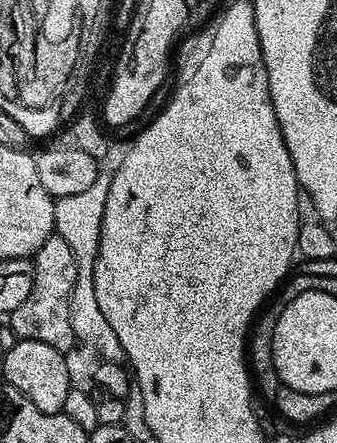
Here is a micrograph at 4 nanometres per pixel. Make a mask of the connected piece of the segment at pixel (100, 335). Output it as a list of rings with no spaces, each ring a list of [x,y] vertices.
[[[101,174],[95,182],[78,194],[60,196],[55,200],[53,218],[55,219],[54,235],[65,238],[69,250],[73,250],[73,258],[77,258],[77,282],[73,282],[73,294],[69,298],[69,318],[73,322],[73,334],[80,345],[88,344],[91,348],[112,348],[118,349],[117,334],[109,326],[105,314],[101,314],[101,305],[97,303],[97,294],[93,291],[93,262],[99,257],[99,243],[101,242],[101,218],[105,214],[105,198],[109,194],[111,177]]]

